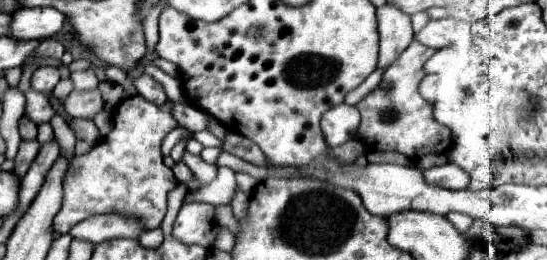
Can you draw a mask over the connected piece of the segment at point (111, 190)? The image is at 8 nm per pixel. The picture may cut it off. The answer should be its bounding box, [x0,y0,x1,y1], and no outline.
[53,98,179,234]

